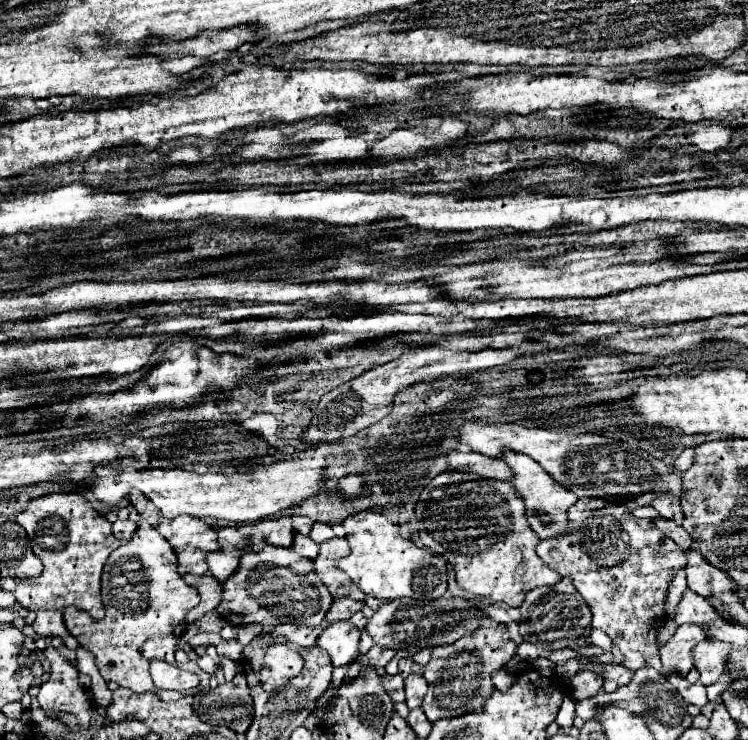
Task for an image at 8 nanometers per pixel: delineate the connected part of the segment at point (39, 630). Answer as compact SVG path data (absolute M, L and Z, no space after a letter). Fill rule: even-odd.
M41 609L41 611L35 611L35 613L37 613L37 617L33 621L33 629L35 629L37 635L45 635L45 637L55 637L57 635L57 637L63 637L63 641L65 641L65 645L69 649L77 649L79 647L77 639L73 639L69 635L69 631L65 629L61 611L49 611L49 609L43 611Z

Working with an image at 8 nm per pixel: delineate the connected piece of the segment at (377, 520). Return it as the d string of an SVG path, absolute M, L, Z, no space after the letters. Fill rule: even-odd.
M361 511L343 521L347 529L347 541L351 553L339 559L339 569L345 571L351 581L365 593L377 599L399 599L399 597L417 597L421 593L431 593L441 585L441 591L447 589L447 563L441 555L431 553L429 549L419 549L411 539L399 535L397 525L387 517L375 511Z

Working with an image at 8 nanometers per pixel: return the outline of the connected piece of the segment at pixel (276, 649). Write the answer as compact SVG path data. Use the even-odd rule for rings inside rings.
M273 643L265 653L265 663L261 669L261 687L265 691L275 691L297 677L303 669L303 657L287 645Z

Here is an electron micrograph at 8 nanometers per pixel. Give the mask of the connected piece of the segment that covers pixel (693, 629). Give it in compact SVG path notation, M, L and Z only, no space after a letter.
M681 625L671 641L661 647L661 661L663 661L663 673L683 673L687 675L689 669L693 667L693 647L699 641L709 639L709 635L699 629L699 625Z

